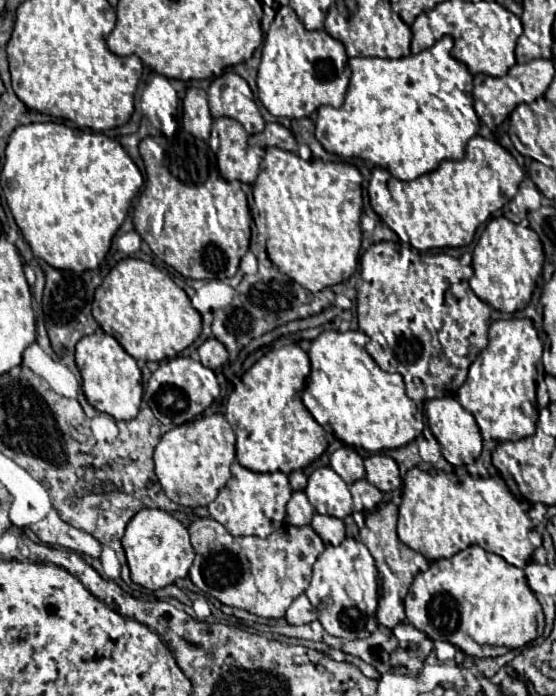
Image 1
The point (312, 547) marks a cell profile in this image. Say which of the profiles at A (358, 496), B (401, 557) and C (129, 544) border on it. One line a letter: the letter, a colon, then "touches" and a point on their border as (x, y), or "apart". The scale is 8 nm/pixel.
A: apart
B: apart
C: touches (193, 548)

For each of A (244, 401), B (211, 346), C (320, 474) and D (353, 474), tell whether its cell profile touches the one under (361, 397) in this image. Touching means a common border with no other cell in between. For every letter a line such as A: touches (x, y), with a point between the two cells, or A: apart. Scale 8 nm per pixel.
A: touches (304, 403)
B: apart
C: apart
D: touches (350, 446)

